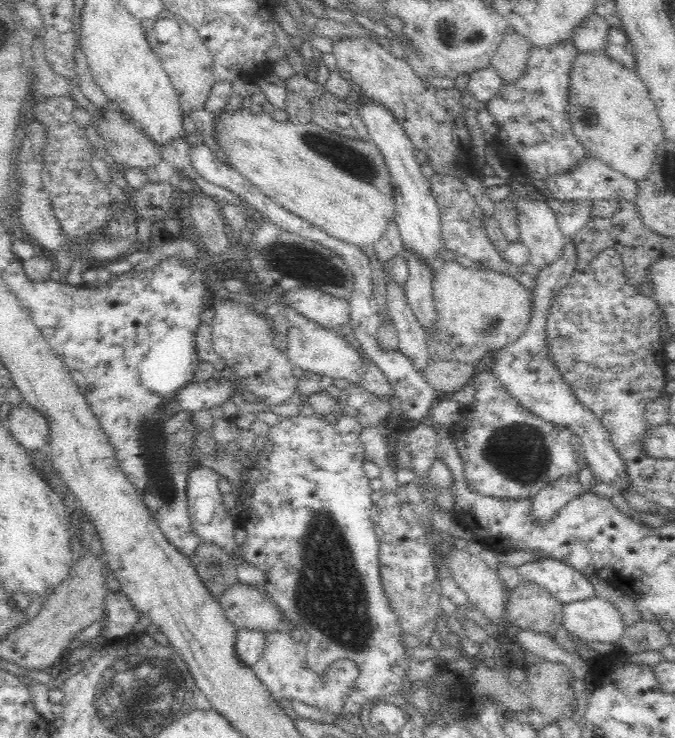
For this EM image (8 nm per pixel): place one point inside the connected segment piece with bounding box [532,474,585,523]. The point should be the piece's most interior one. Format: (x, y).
(549, 501)

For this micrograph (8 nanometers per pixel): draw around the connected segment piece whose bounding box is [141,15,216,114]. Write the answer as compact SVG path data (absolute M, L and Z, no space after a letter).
M177 15L176 20L180 24L182 35L178 40L169 44L162 44L162 42L158 42L156 39L156 34L154 34L154 19L141 21L141 24L149 46L157 55L163 70L170 78L172 87L176 90L176 95L178 95L180 100L180 108L185 114L188 114L192 110L203 108L208 103L210 92L216 83L213 77L212 55L206 49L204 41L198 37L196 30L188 25L188 22Z

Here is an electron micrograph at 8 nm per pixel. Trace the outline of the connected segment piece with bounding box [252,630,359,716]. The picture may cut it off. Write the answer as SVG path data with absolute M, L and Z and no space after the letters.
M283 631L266 633L266 644L260 661L252 667L260 682L270 691L275 700L300 700L308 706L317 706L326 713L342 715L342 706L348 690L352 688L354 680L358 678L357 664L344 659L327 666L320 675L307 665L307 646L305 642L296 644L291 634Z

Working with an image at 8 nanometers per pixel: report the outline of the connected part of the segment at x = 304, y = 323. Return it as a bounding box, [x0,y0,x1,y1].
[282,306,370,386]

